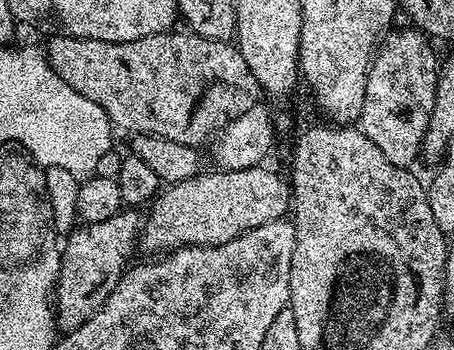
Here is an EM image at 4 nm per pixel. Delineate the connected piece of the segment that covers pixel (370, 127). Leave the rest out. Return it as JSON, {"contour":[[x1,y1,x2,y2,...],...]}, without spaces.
{"contour":[[397,28,395,31,389,32,380,42,376,56,372,58,372,66,366,79,366,99,358,122,359,129,367,135,370,143,375,143,378,146,378,151,382,151,382,155,386,155,386,159,390,159,390,163,405,167,411,166,413,164,411,161,416,156,421,156,424,136,430,127,430,119,434,111,436,78,438,76,436,53,432,50,433,42,419,29,407,28,400,30]]}

